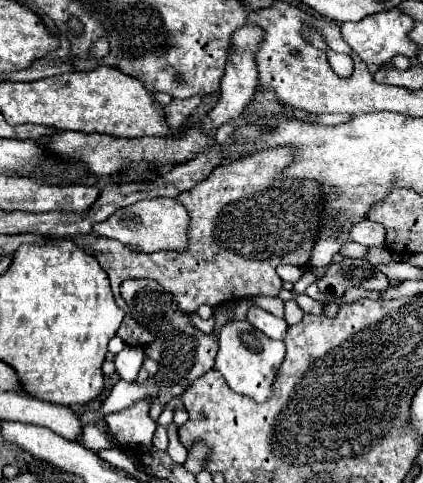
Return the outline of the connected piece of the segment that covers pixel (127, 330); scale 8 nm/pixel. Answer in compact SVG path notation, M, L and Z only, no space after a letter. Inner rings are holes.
M127 315L121 323L121 327L117 329L117 337L123 339L125 345L131 345L131 347L147 347L155 335L147 329L147 327L141 327L141 325L133 325L133 317Z

